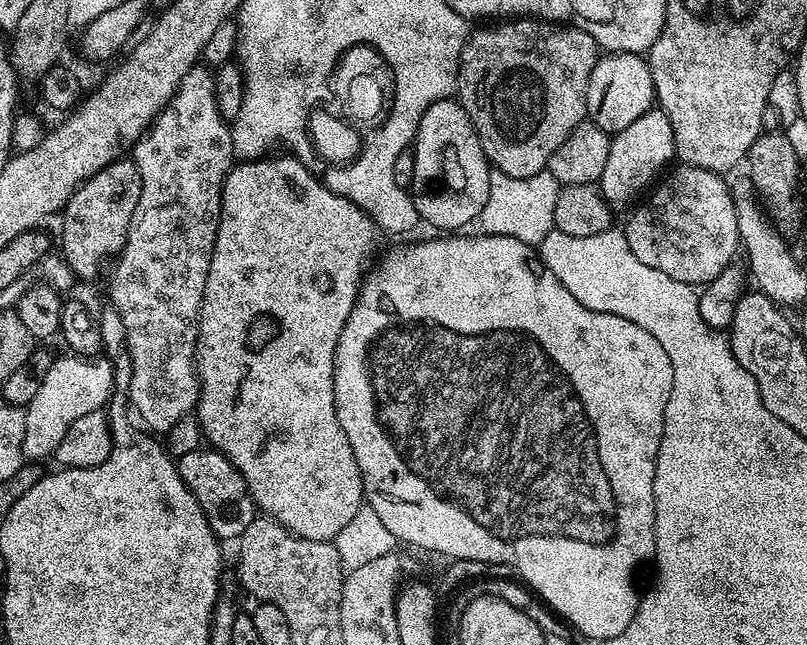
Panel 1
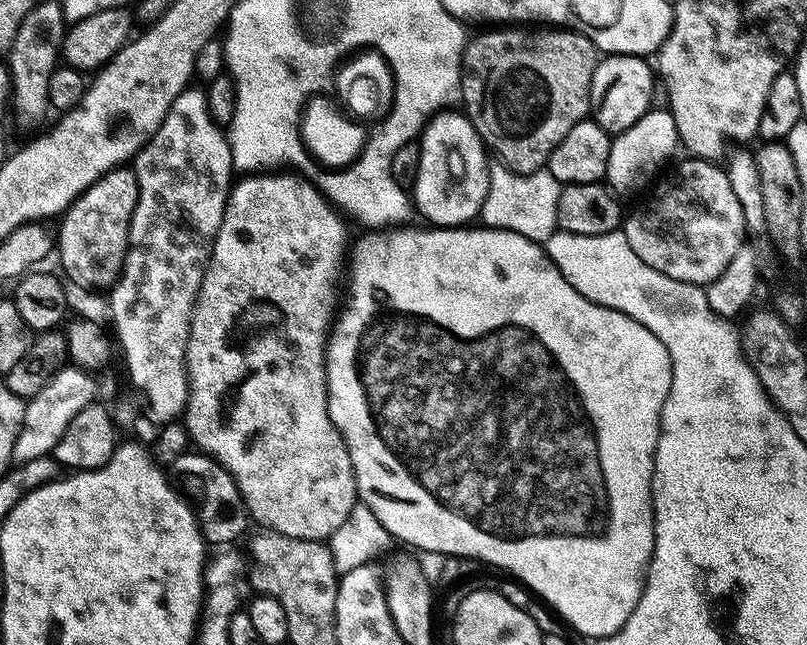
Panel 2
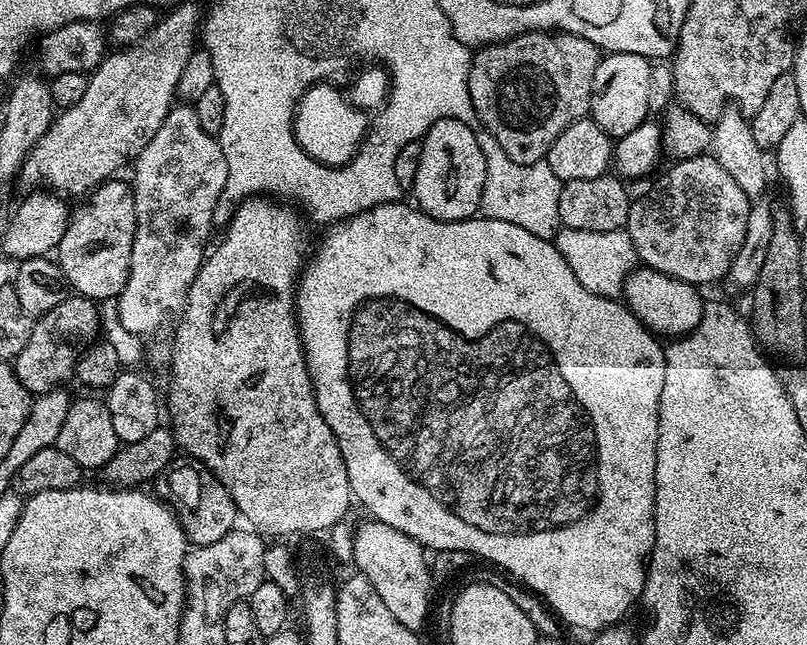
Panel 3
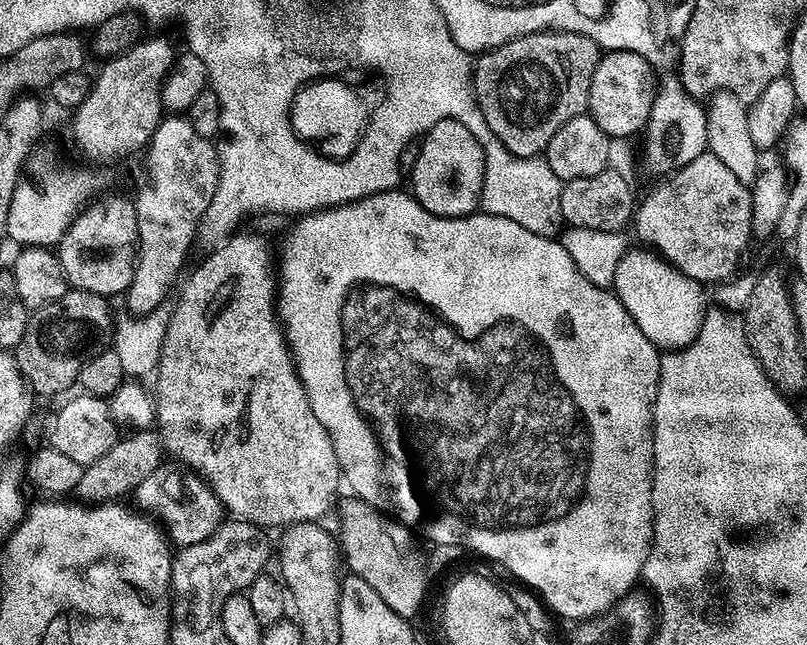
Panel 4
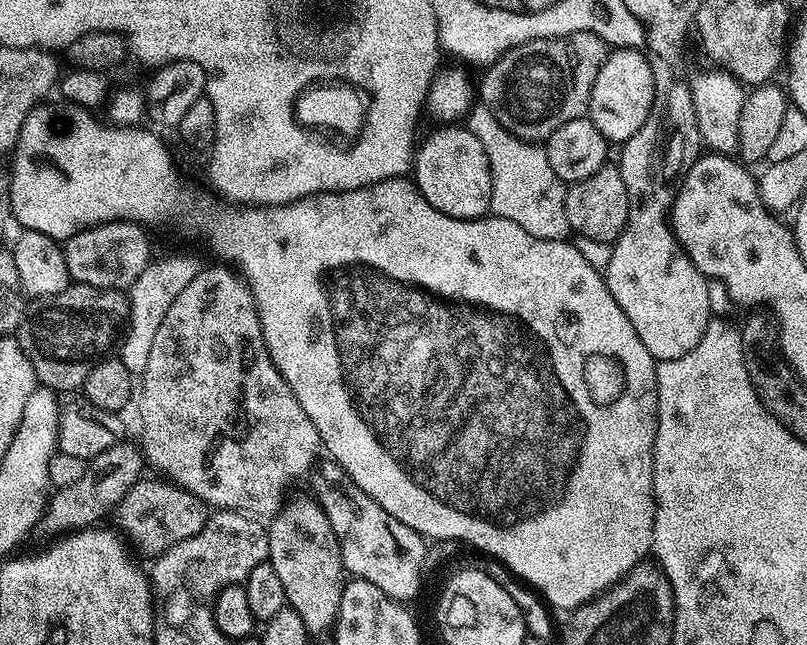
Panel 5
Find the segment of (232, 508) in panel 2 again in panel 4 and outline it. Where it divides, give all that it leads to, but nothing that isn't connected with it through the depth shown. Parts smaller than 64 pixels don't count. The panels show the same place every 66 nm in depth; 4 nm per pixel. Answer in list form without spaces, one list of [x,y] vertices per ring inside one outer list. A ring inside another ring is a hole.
[[[161,462],[154,474],[145,478],[142,486],[135,488],[135,496],[135,507],[158,522],[177,549],[194,546],[194,542],[206,542],[206,538],[217,532],[226,520],[224,503],[216,497],[214,490],[199,474],[179,462]]]

